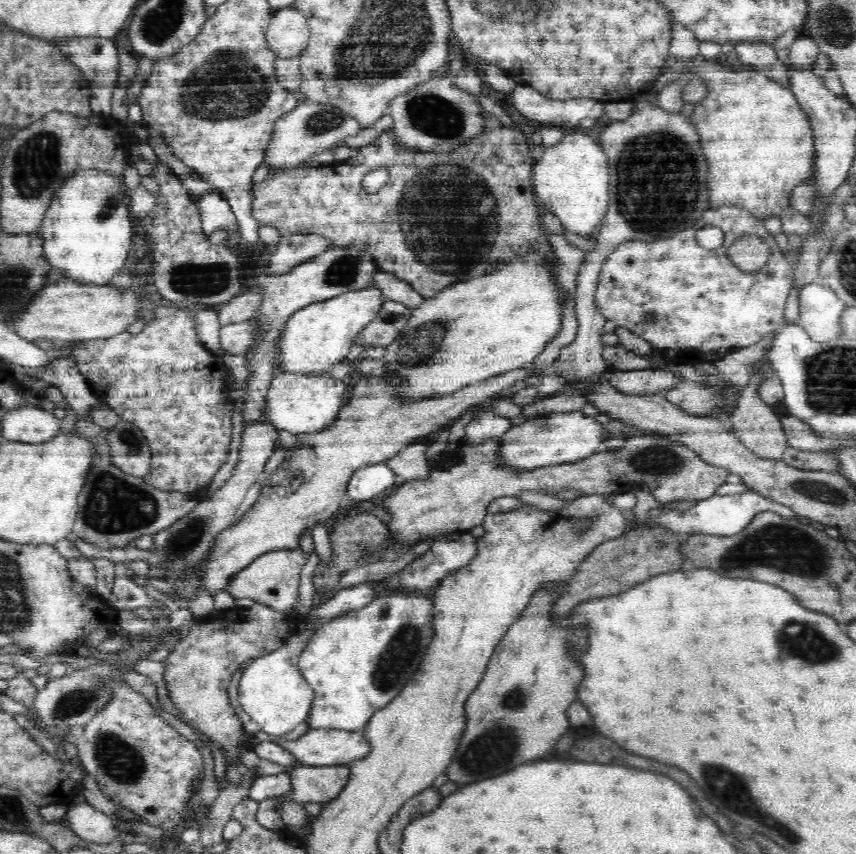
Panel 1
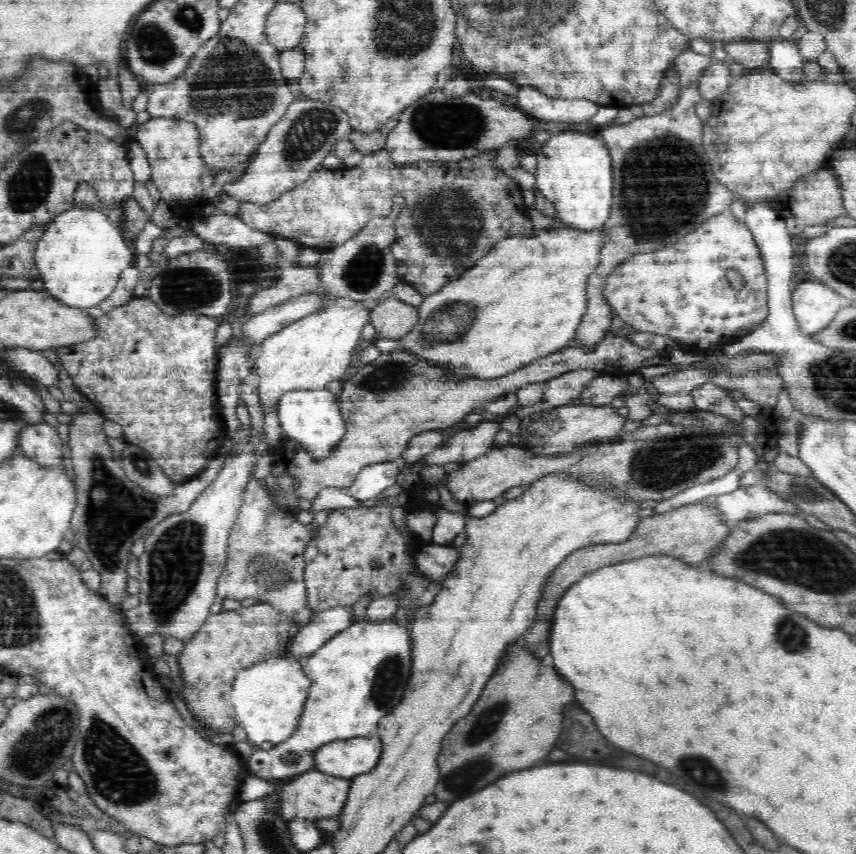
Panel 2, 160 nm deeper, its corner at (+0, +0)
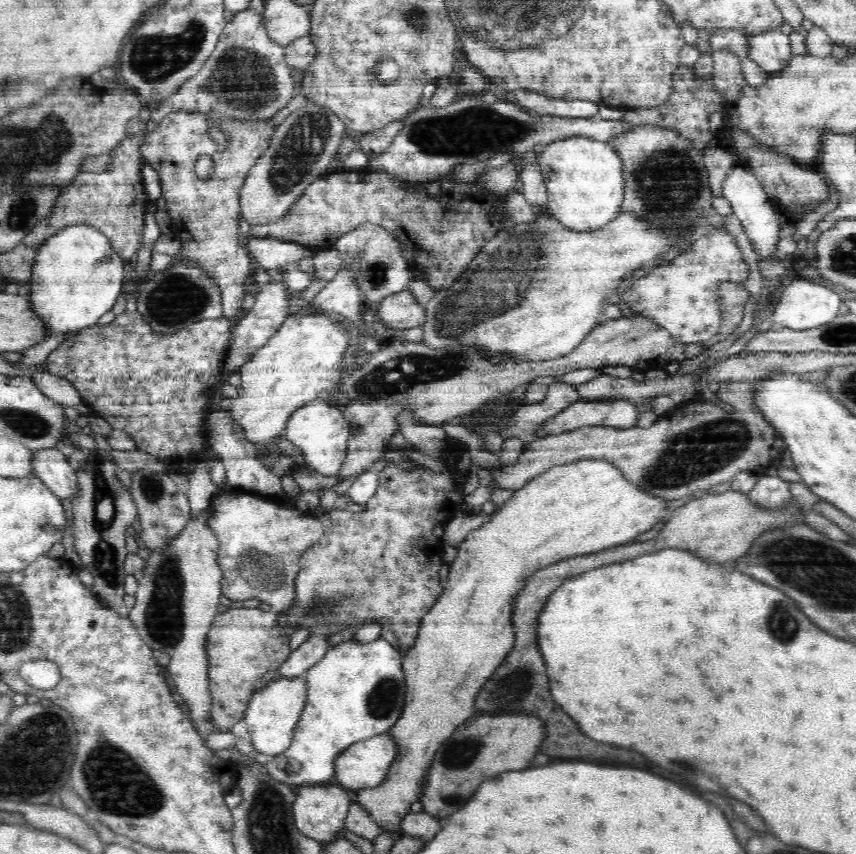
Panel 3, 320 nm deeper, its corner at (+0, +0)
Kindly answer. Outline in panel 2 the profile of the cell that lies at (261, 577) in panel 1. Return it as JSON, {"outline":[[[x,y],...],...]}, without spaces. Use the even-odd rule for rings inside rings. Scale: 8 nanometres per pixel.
{"outline":[[[257,478],[250,480],[244,493],[237,522],[229,534],[227,562],[217,583],[217,595],[238,601],[254,597],[259,602],[273,605],[302,629],[313,615],[303,577],[304,552],[312,540],[312,526],[304,526],[297,519],[278,513],[262,483]]]}

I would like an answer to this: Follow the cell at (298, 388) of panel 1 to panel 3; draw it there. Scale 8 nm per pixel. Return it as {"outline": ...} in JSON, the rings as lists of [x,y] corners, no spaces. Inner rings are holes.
{"outline":[[[317,398],[308,401],[291,413],[283,434],[293,445],[302,450],[306,464],[314,468],[316,473],[336,476],[340,472],[340,466],[347,456],[350,427],[343,412],[338,412],[335,406],[328,406],[326,402]]]}

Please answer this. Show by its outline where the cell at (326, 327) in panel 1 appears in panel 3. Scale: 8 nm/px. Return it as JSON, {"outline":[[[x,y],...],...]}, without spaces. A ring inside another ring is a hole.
{"outline":[[[318,313],[306,316],[290,315],[288,318],[285,318],[280,328],[277,328],[277,331],[268,339],[268,342],[256,350],[254,356],[242,366],[240,370],[240,386],[237,387],[238,396],[236,396],[236,398],[229,398],[226,402],[226,409],[229,410],[231,422],[237,424],[237,426],[241,428],[241,432],[245,434],[243,438],[256,447],[263,447],[266,444],[274,443],[278,440],[279,436],[283,435],[287,420],[295,409],[305,405],[308,401],[318,398],[318,395],[321,393],[323,394],[324,390],[331,392],[332,386],[336,386],[334,382],[340,378],[340,374],[344,374],[343,372],[340,372],[340,364],[342,364],[342,356],[344,356],[344,352],[346,352],[346,348],[348,348],[348,342],[350,342],[350,334],[348,334],[348,330],[346,330],[342,324],[330,320],[330,313]]]}

